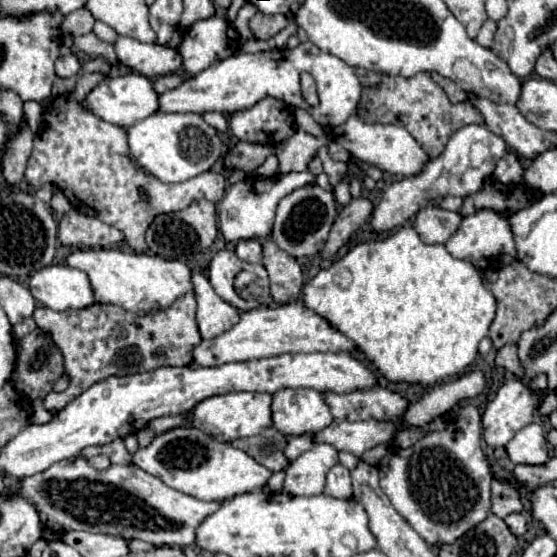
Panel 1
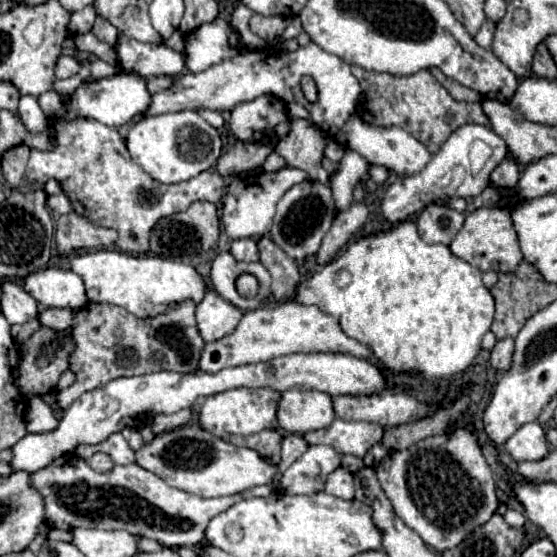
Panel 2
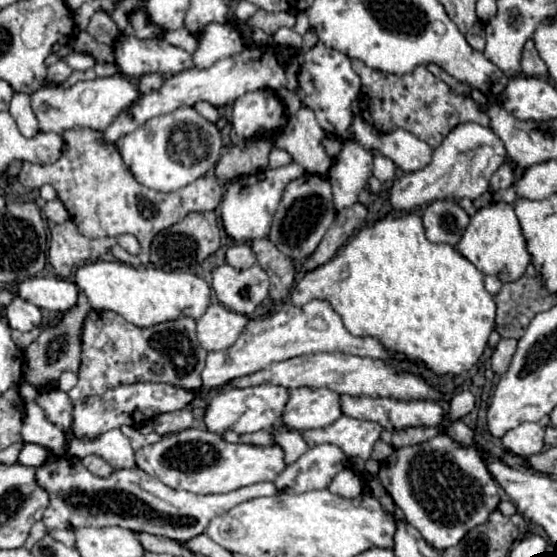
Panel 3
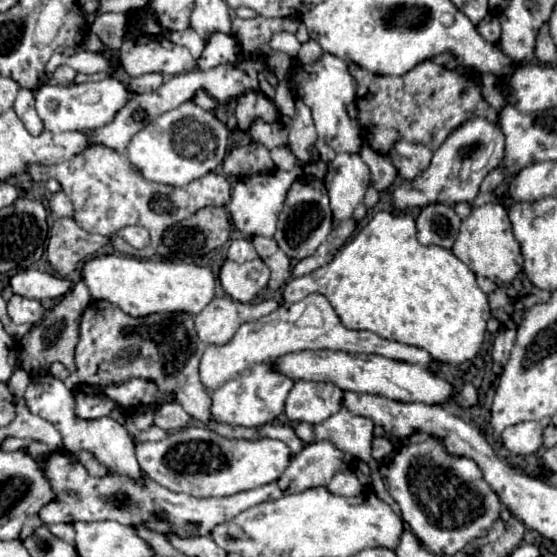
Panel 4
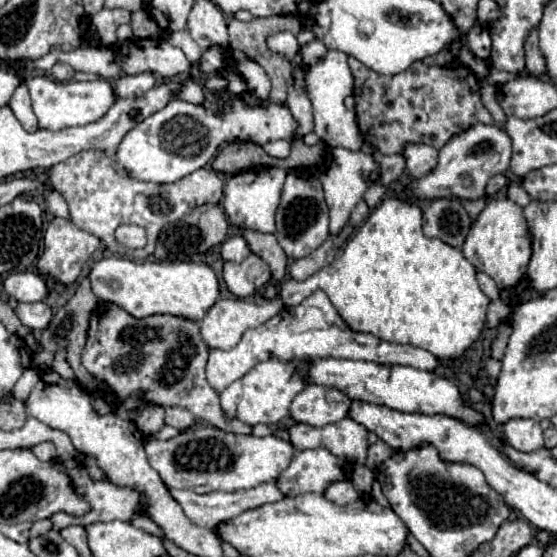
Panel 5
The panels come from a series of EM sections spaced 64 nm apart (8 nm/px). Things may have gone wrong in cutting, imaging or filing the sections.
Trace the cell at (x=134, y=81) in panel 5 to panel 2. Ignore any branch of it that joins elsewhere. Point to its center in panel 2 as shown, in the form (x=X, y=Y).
(x=155, y=84)

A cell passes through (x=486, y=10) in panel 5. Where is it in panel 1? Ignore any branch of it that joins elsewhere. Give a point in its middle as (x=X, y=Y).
(x=497, y=7)

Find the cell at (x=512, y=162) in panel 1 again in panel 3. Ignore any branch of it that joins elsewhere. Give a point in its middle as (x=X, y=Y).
(x=505, y=178)

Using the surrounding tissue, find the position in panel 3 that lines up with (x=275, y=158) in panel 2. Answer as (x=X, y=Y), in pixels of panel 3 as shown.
(x=276, y=157)

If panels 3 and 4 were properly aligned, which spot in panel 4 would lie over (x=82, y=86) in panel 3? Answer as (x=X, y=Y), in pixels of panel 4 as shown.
(x=88, y=86)

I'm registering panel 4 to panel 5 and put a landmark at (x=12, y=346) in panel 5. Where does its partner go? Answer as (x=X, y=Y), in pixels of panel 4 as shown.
(x=6, y=342)

